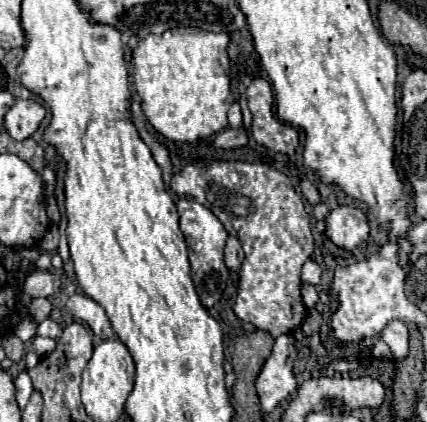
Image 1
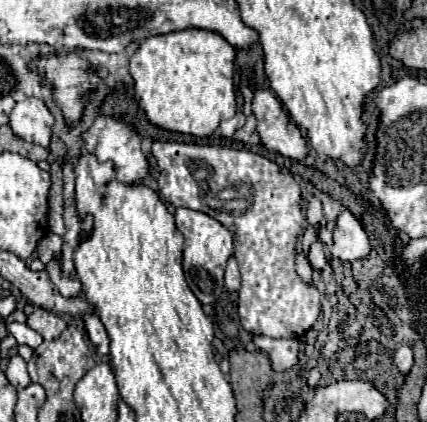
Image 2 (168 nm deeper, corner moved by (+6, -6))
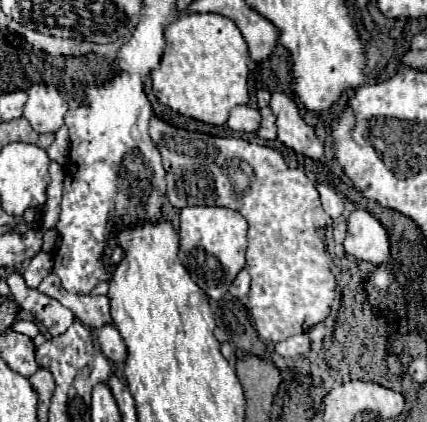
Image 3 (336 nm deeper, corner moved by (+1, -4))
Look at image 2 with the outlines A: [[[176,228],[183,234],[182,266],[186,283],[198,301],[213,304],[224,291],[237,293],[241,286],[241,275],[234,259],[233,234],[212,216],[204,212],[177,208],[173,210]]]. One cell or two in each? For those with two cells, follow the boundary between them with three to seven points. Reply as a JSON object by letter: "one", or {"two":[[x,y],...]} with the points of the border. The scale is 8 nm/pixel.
{"A":{"two":[[232,257],[227,260],[224,269],[224,290]]}}

